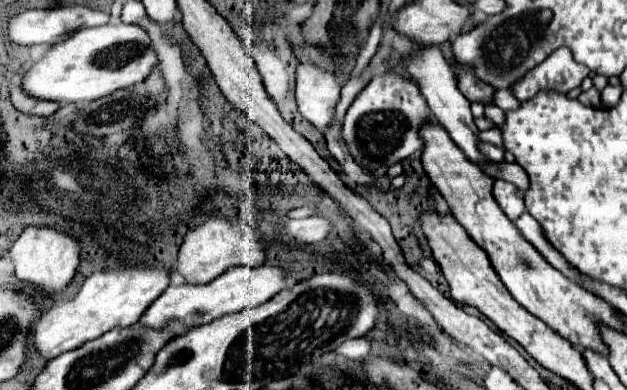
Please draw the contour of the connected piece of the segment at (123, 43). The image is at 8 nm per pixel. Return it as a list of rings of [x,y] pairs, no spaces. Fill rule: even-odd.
[[[105,24],[77,30],[65,42],[55,44],[43,58],[29,62],[19,86],[27,96],[37,100],[51,100],[57,104],[91,102],[145,80],[155,64],[157,54],[143,28],[131,24]]]

